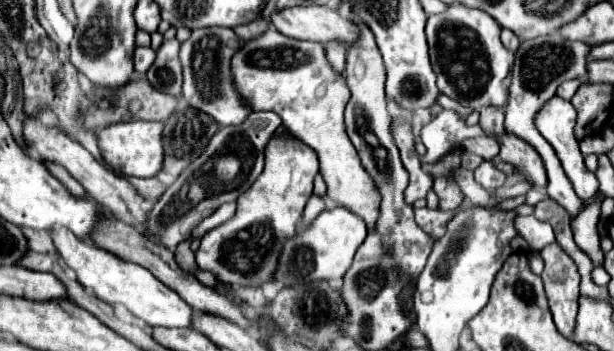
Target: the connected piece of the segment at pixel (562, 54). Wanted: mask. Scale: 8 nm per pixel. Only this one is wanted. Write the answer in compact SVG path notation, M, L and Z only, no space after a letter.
M548 34L548 36L538 36L532 40L524 40L516 52L516 62L514 62L514 78L510 84L510 102L506 108L506 132L522 138L528 142L542 158L544 168L548 172L548 196L562 204L570 214L578 214L582 210L582 200L574 194L574 188L570 186L570 180L566 178L558 156L554 148L542 138L542 134L536 128L536 114L542 110L542 106L556 96L556 88L570 78L584 78L586 76L586 56L588 56L590 46L582 42L570 42L564 40L560 34Z

